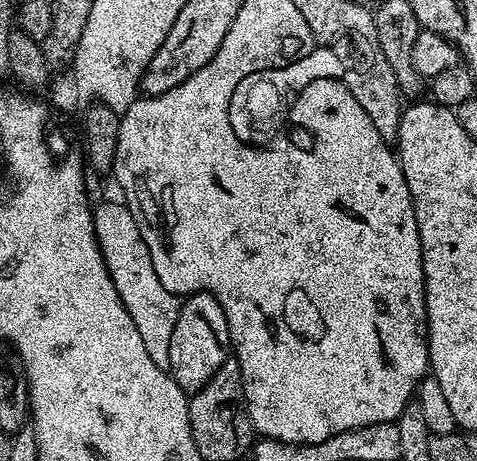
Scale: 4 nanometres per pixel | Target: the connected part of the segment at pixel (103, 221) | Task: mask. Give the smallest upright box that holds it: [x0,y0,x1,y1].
[93,202,179,368]

